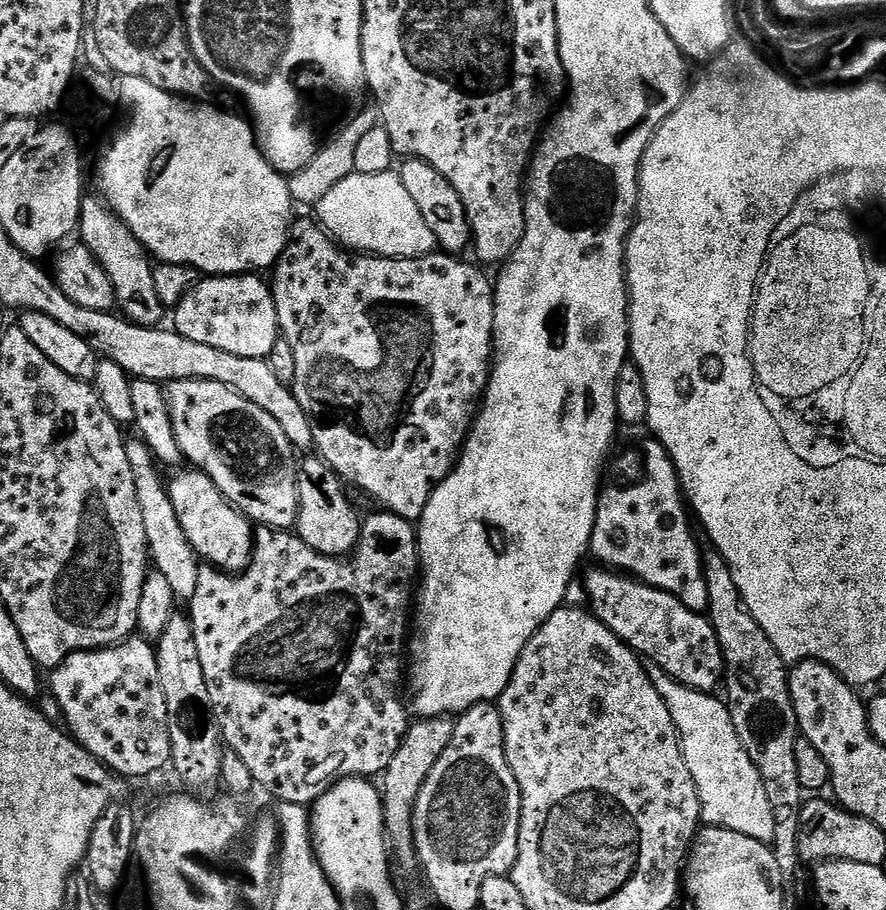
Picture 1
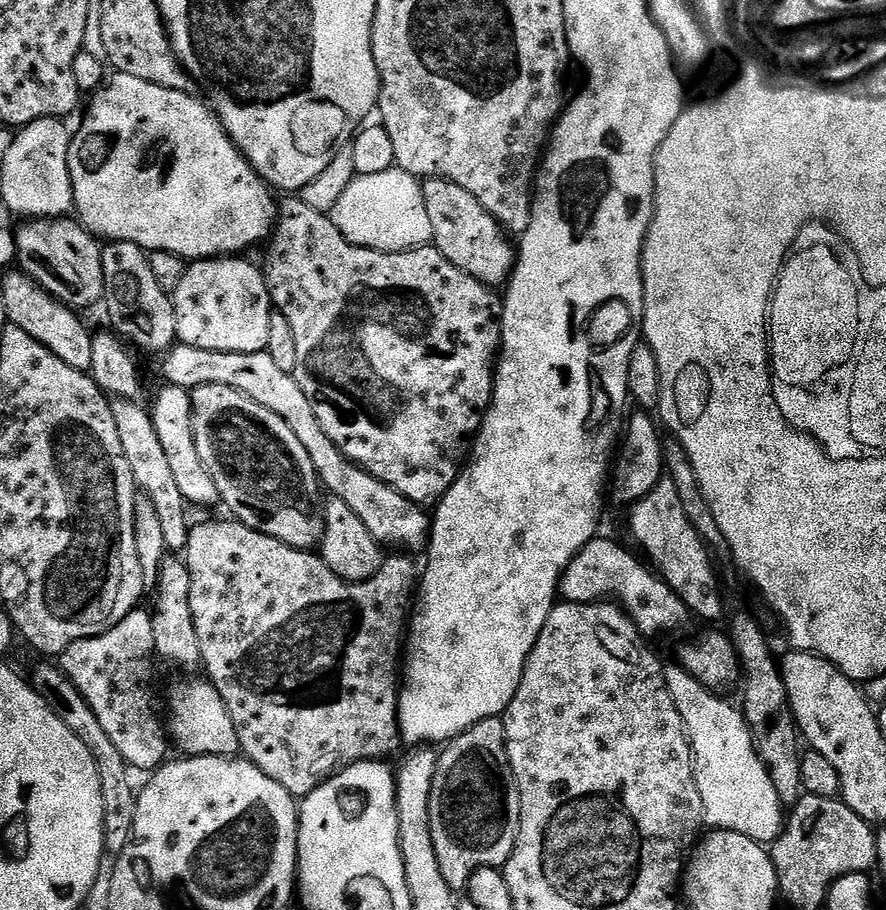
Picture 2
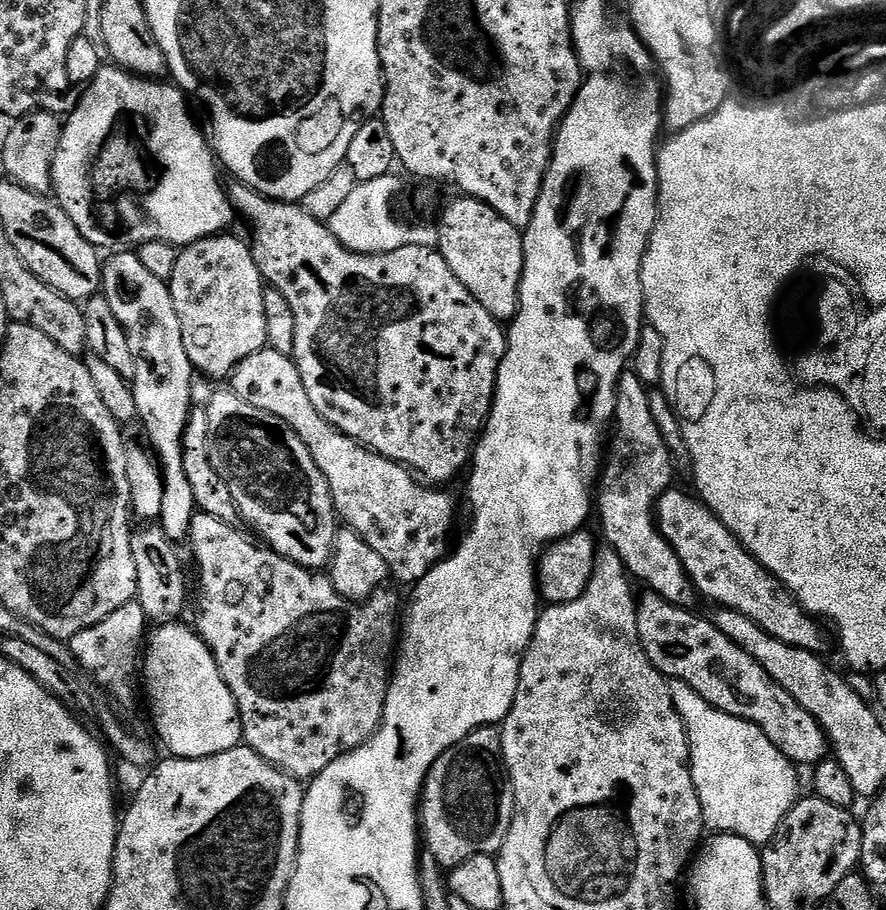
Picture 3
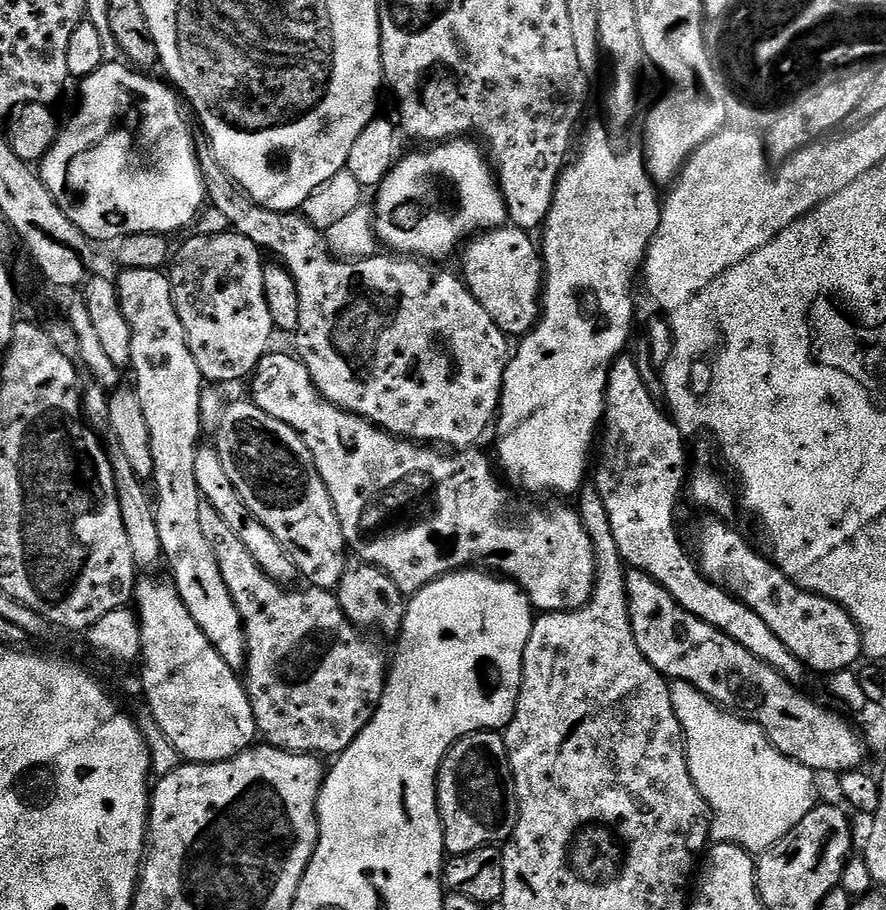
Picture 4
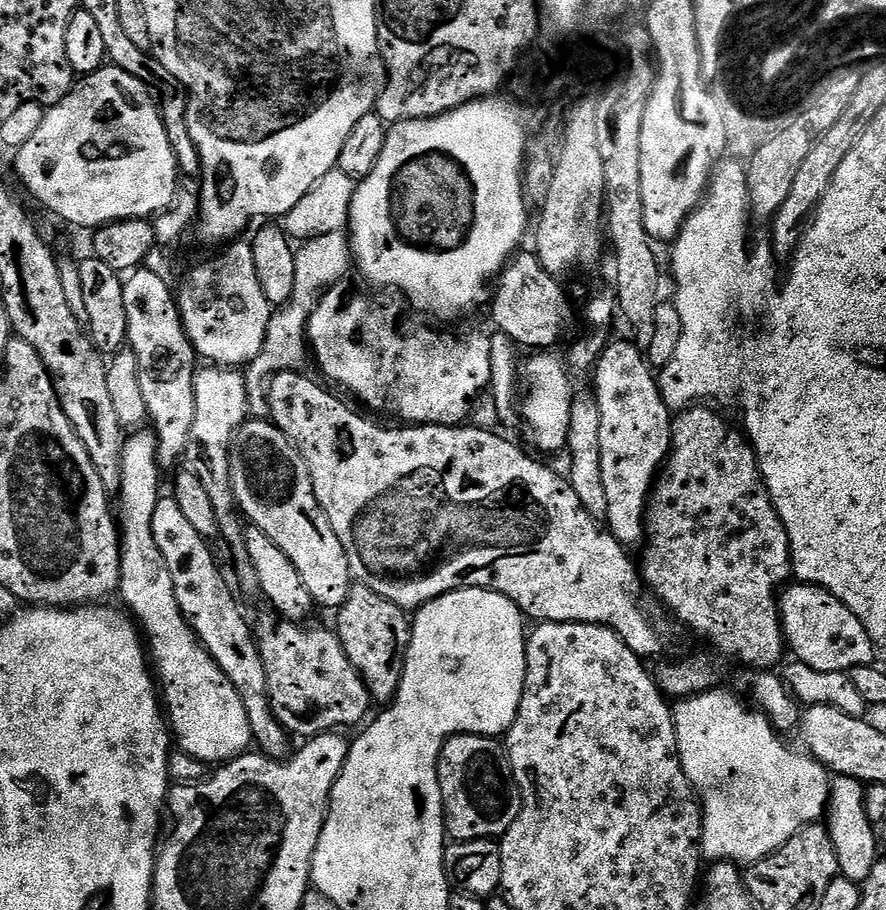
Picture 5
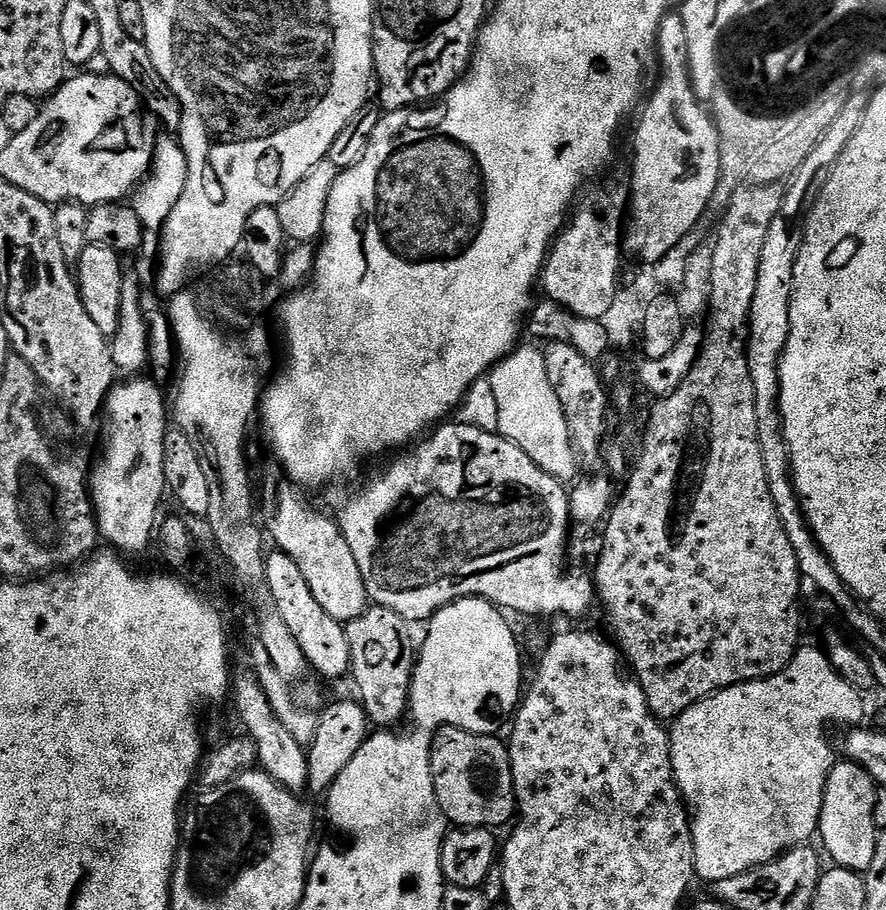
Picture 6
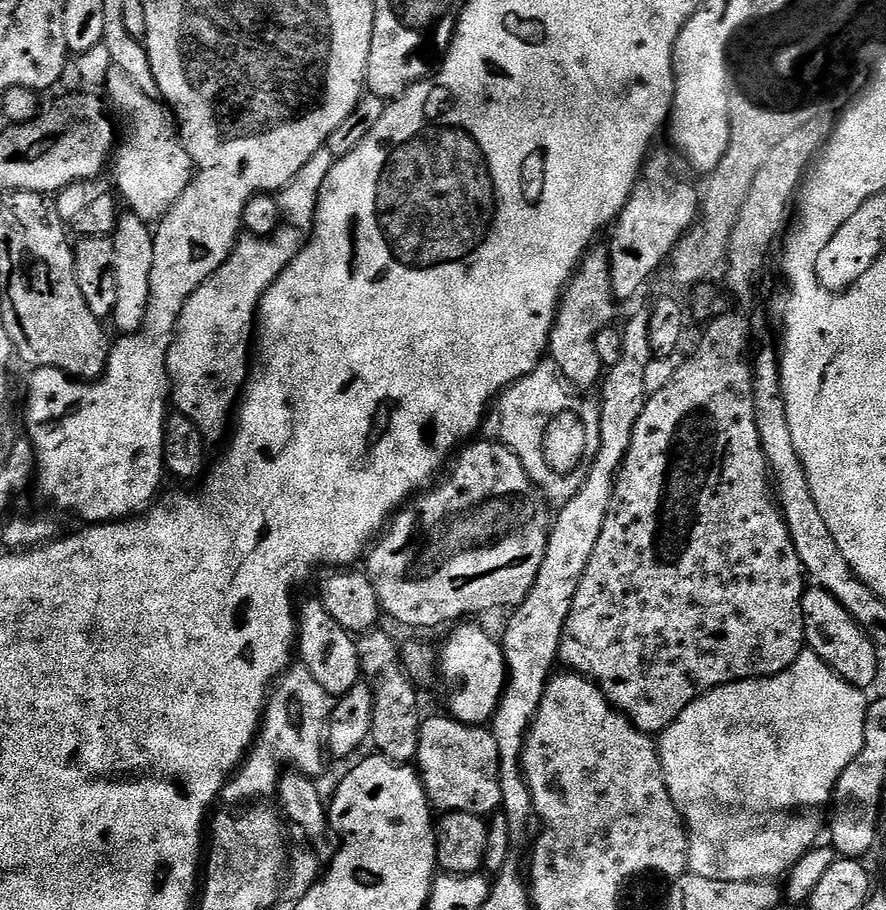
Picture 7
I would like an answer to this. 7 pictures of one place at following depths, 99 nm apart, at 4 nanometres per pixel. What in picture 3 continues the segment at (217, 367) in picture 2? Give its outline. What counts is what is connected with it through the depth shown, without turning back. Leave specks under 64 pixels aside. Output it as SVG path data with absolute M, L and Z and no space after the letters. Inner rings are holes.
M266 346L261 352L238 362L230 383L230 390L238 394L242 402L250 402L250 406L274 414L274 418L282 418L282 422L302 438L330 486L337 517L386 561L388 571L395 579L397 576L407 586L414 586L444 559L448 531L456 520L456 504L444 493L447 491L421 482L404 465L371 452L354 438L327 424L318 410L314 410L314 402L310 402L306 386L302 386L292 356L278 354L278 350Z

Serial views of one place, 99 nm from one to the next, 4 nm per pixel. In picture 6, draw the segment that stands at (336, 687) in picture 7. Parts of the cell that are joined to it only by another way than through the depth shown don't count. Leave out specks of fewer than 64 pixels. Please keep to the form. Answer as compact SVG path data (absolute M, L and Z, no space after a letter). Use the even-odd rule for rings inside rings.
M272 550L267 553L264 561L266 570L266 582L270 590L272 608L278 614L282 614L282 622L294 634L294 642L302 650L302 654L308 659L309 669L328 680L340 680L347 677L352 671L352 659L350 658L350 642L346 638L346 627L339 624L326 610L322 610L321 604L314 598L310 591L310 585L306 583L306 577L302 570L298 570L298 562L290 558L286 553Z

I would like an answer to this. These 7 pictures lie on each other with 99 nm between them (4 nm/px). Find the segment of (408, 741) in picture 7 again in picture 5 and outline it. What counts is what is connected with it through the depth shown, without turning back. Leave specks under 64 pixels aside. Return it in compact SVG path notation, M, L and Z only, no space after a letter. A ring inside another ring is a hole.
M356 582L335 616L334 631L340 637L350 662L364 680L373 701L380 706L391 704L402 682L404 659L408 656L408 643L412 637L409 613L382 598L382 594L375 592L368 584Z

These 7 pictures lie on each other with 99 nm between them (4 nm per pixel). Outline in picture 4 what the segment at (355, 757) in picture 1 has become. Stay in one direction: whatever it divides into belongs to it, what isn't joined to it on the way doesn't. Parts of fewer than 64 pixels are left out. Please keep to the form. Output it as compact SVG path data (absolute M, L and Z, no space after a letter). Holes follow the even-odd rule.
M201 503L198 510L198 518L202 522L202 534L206 534L206 542L210 542L210 550L214 550L214 558L218 558L218 570L222 570L222 582L226 582L226 590L230 590L230 598L234 600L234 606L238 608L238 614L246 634L248 662L243 669L242 679L254 710L254 722L256 723L257 733L263 739L265 736L268 739L265 741L271 747L280 748L283 752L298 752L321 758L327 758L327 756L335 758L339 756L358 738L358 734L362 734L362 730L366 730L366 726L371 722L378 710L378 702L384 693L384 681L386 679L386 660L384 664L384 656L380 653L379 646L371 644L364 637L367 635L348 621L339 600L336 599L329 589L308 586L305 587L305 592L292 592L285 585L280 584L274 578L270 578L262 570L262 566L258 566L258 562L254 562L250 550L246 550L246 546L242 546L242 541L239 540L238 534L234 534L234 530L230 530L230 526L226 526L226 522L218 515L218 510L214 510L214 506Z

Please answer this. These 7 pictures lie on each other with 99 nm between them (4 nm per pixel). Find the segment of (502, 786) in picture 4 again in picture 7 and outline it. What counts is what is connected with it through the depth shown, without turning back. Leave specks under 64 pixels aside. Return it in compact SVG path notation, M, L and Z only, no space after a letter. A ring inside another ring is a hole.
M451 715L432 716L423 721L414 761L424 784L428 803L441 813L465 812L481 818L501 811L502 782L498 744L487 727L463 724Z

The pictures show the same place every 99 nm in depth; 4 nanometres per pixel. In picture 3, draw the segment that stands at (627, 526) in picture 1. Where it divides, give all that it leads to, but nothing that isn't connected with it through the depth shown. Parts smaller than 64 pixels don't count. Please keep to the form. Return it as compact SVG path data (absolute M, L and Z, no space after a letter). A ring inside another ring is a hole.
M669 488L656 503L656 528L680 559L697 593L703 599L705 596L713 600L713 605L729 608L750 618L768 636L778 638L778 642L786 646L824 654L828 648L825 625L805 612L804 607L784 589L780 580L769 574L744 549L740 539L704 503L696 498L691 500L678 488Z

